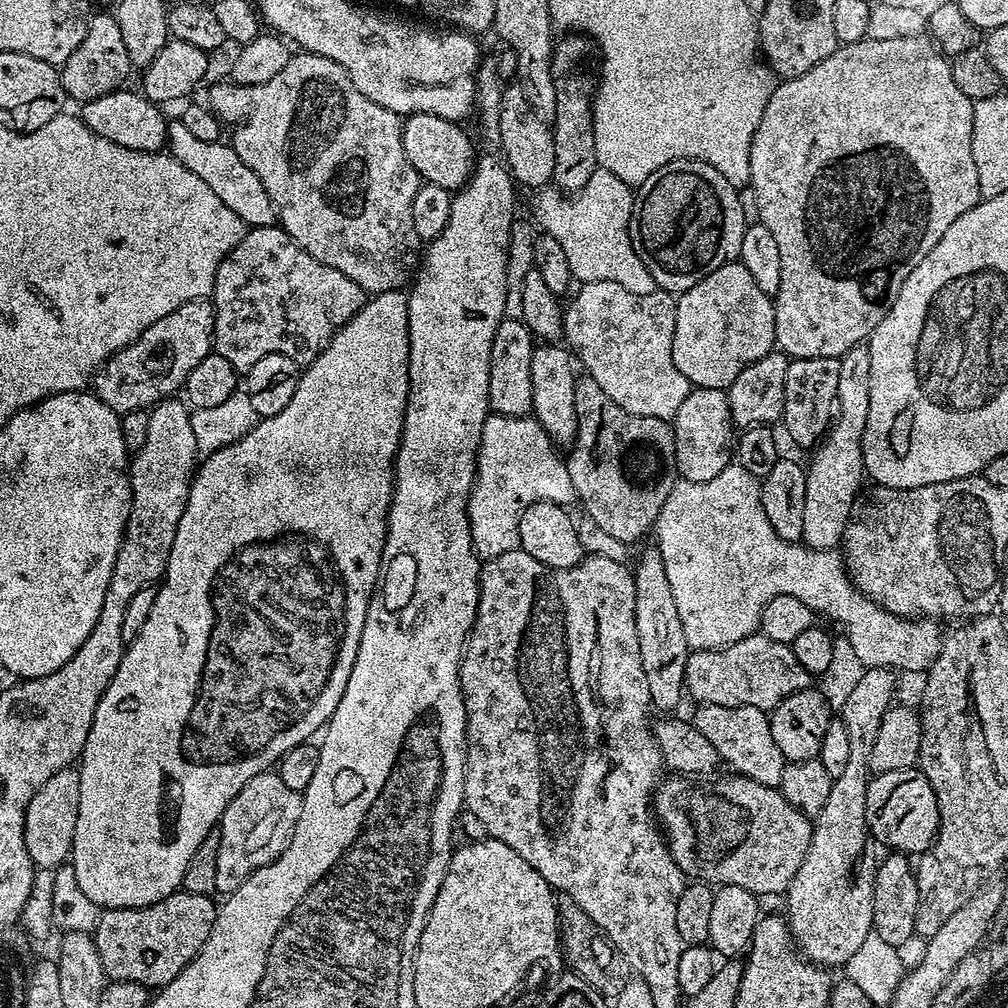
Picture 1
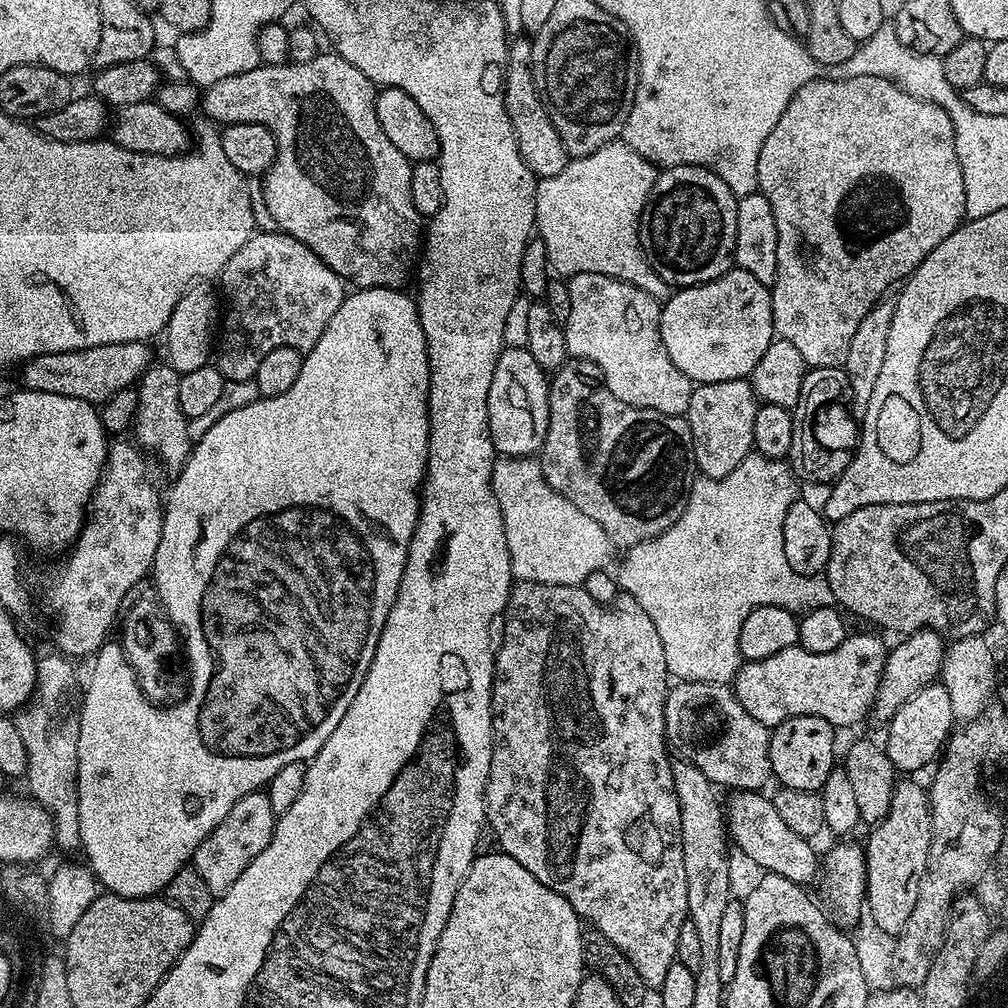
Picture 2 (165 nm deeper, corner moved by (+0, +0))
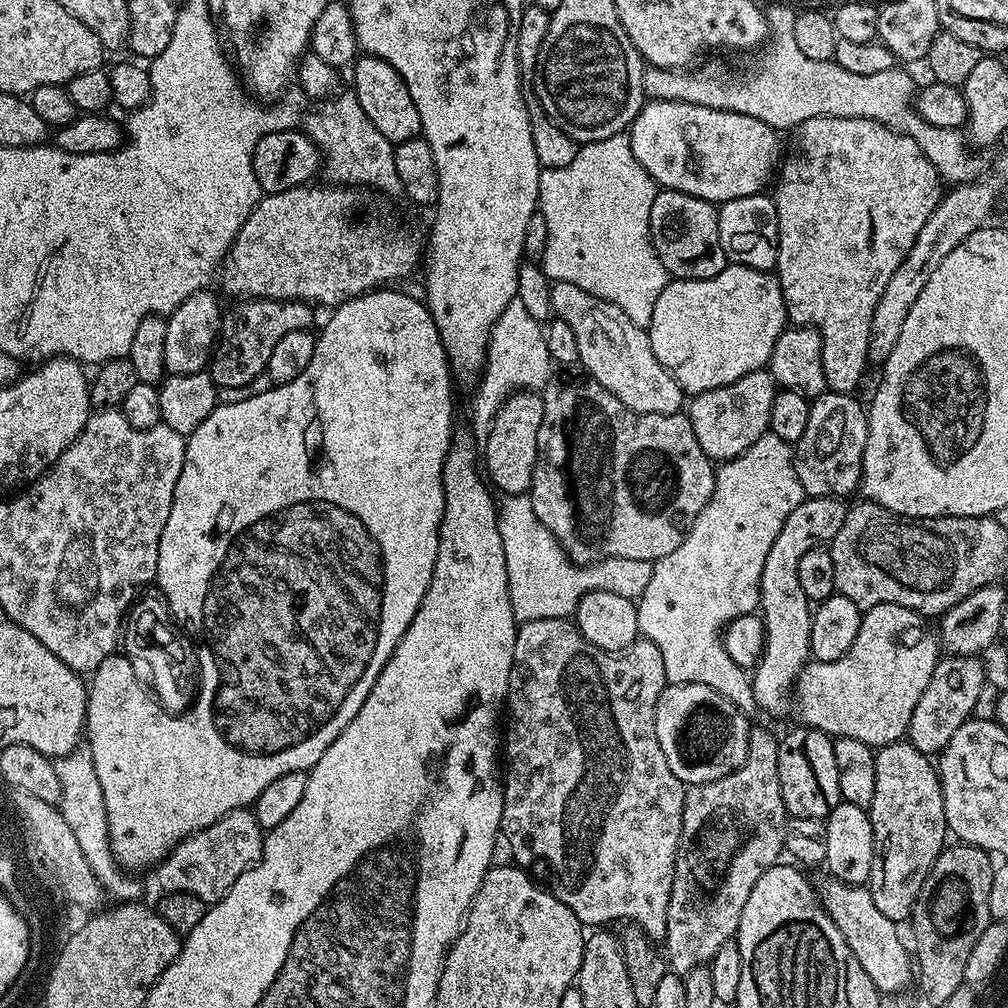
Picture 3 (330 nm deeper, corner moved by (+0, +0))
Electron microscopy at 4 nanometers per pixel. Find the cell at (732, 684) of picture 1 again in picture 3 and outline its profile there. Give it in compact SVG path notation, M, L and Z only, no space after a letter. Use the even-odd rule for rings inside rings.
M879 604L862 615L862 626L854 638L854 646L838 658L838 662L812 660L804 665L796 678L795 695L800 695L800 716L805 725L822 730L833 738L845 736L866 742L873 750L905 739L914 706L922 698L922 690L930 683L930 674L942 658L942 649L935 631L928 629L929 621L914 610L897 604Z

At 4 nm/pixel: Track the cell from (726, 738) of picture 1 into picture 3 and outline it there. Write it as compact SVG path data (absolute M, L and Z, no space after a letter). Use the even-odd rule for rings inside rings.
M668 684L662 690L656 707L656 729L658 742L662 746L662 754L666 754L666 762L670 770L686 786L714 782L742 766L748 753L748 739L753 725L748 724L749 717L734 702L722 698L718 690L701 684Z

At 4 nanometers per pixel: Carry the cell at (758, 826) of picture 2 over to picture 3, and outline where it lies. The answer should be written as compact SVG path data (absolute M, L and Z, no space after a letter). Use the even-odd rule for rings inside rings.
M828 878L824 885L819 885L818 900L825 912L838 926L842 938L846 938L846 946L854 950L854 958L858 958L858 966L866 970L870 982L874 982L876 991L881 994L900 994L904 987L914 980L914 960L910 948L904 945L900 937L897 921L886 918L874 906L874 898L867 887L859 884L843 884L835 878Z

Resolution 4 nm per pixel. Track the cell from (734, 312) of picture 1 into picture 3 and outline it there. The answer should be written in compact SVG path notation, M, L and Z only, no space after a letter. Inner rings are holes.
M729 263L718 274L714 274L714 278L702 278L701 280L669 279L662 294L658 294L658 302L654 302L654 314L648 319L646 331L650 338L650 346L654 350L654 358L658 358L658 362L662 362L662 366L666 366L666 370L676 379L678 386L685 394L695 394L714 390L718 386L726 386L730 382L738 382L738 378L742 378L746 374L761 371L767 365L770 354L774 350L774 342L778 342L778 338L788 323L788 307L782 294L780 277L776 275L775 271L763 272L762 270L754 270L750 266Z

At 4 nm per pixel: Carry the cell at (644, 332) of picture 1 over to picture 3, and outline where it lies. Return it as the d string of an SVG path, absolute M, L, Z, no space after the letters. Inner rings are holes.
M557 280L552 285L552 310L559 320L567 322L570 330L574 330L574 339L578 342L580 355L579 367L585 368L588 371L585 373L591 379L610 390L610 394L614 394L614 398L618 398L622 406L642 414L674 414L685 407L686 394L666 370L666 366L662 366L662 362L654 358L647 331L641 325L635 324L621 308L605 300L599 300L597 296L591 296L586 290L570 282Z

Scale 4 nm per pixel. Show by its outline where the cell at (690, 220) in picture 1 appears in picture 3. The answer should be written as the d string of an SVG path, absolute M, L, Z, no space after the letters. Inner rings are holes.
M669 188L657 191L654 206L650 206L650 234L654 250L669 277L678 280L714 278L714 274L726 267L722 242L718 238L718 208L710 200L694 198L690 194L682 194Z

